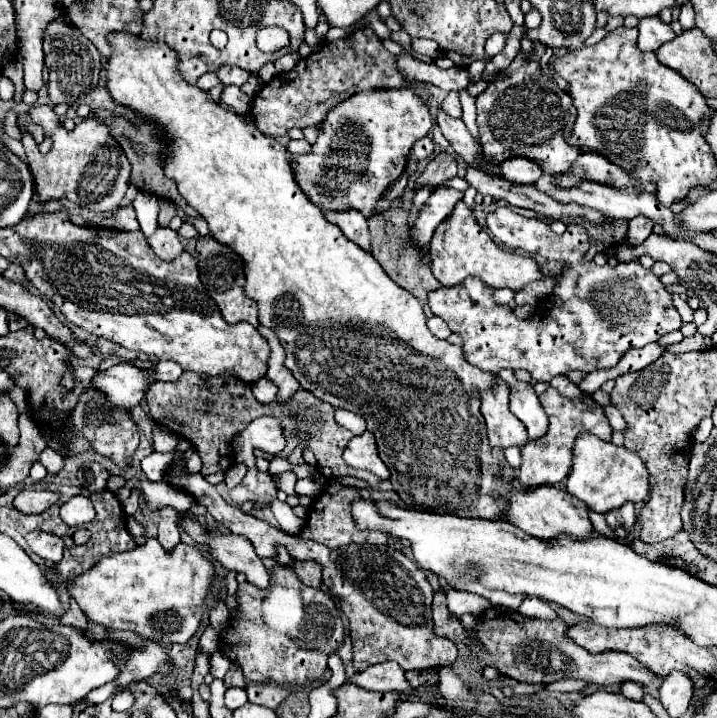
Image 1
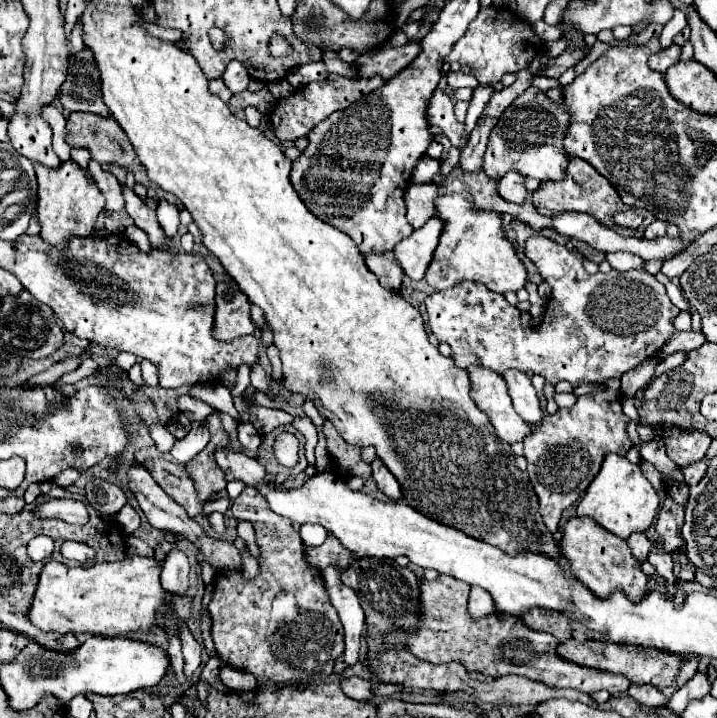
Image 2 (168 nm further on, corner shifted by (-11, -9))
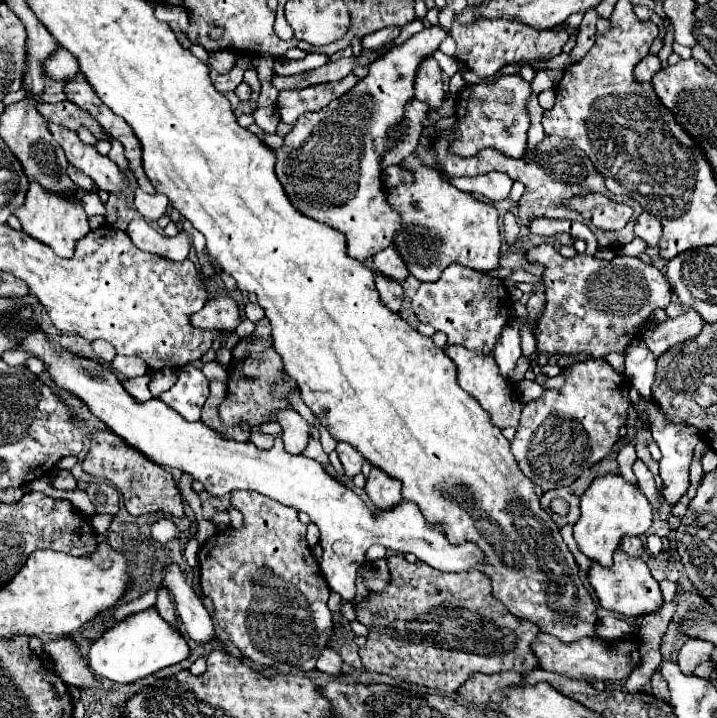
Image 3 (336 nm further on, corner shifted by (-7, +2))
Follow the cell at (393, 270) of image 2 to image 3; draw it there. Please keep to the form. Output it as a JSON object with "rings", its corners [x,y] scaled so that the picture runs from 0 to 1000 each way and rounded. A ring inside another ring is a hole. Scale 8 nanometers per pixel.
{"rings":[[[523,384],[523,396],[529,404],[529,412],[534,418],[534,426],[545,429],[551,437],[559,432],[562,421],[562,401],[551,390],[540,390],[537,384]]]}

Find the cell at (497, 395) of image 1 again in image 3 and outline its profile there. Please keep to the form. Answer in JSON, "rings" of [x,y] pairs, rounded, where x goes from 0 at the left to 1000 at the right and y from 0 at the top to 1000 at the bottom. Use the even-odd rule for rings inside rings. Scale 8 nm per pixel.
{"rings":[[[629,479],[629,482],[621,482],[618,490],[635,504],[637,510],[637,532],[640,538],[657,549],[685,579],[685,588],[693,593],[693,596],[707,596],[707,593],[715,593],[721,596],[724,591],[724,579],[727,579],[727,557],[724,557],[724,549],[721,549],[721,540],[715,535],[707,535],[707,529],[702,529],[702,524],[696,521],[696,513],[690,507],[690,499],[685,493],[671,493],[671,490],[660,490],[660,487],[651,487],[646,482],[637,482],[637,479]]]}

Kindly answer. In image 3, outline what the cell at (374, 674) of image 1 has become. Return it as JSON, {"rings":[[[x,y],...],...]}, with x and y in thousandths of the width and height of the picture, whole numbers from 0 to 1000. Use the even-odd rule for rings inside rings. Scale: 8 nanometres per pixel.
{"rings":[[[450,903],[445,919],[442,919],[442,933],[456,936],[456,939],[476,939],[476,914],[464,903]]]}

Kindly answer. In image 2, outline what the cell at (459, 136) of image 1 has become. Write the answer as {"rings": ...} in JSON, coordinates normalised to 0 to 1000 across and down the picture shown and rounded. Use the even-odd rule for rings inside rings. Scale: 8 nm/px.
{"rings":[[[607,127],[596,149],[596,166],[601,174],[609,174],[629,196],[632,205],[646,208],[651,202],[654,188],[649,185],[649,171],[640,171],[632,160],[632,138],[618,127]]]}

